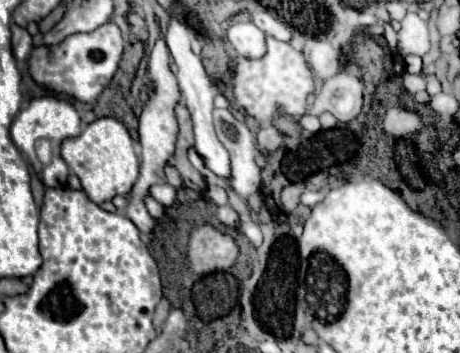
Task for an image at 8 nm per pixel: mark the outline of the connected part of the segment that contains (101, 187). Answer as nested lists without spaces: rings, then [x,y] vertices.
[[[102,117],[92,121],[78,137],[62,143],[62,159],[76,173],[82,183],[82,191],[94,201],[112,201],[116,195],[126,195],[138,179],[140,159],[134,151],[134,141],[126,127],[114,117]]]

